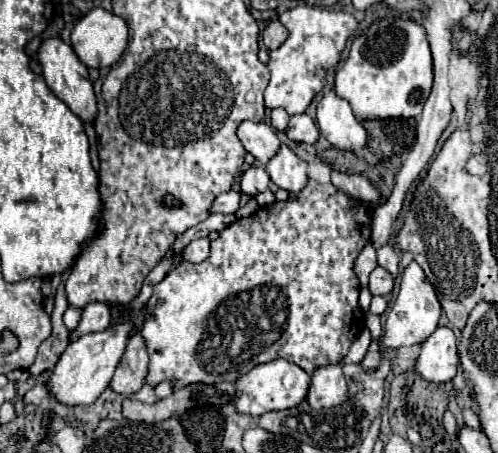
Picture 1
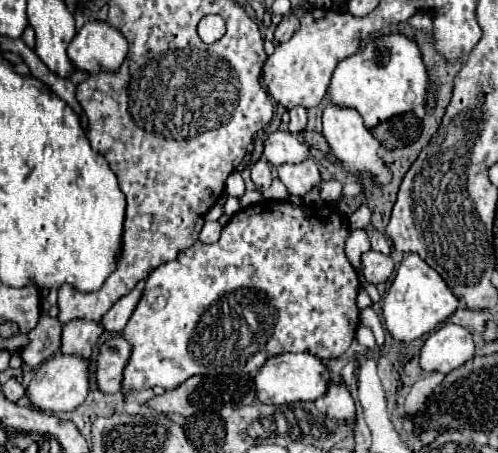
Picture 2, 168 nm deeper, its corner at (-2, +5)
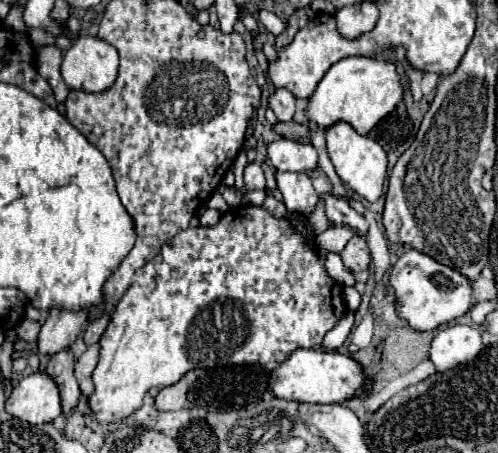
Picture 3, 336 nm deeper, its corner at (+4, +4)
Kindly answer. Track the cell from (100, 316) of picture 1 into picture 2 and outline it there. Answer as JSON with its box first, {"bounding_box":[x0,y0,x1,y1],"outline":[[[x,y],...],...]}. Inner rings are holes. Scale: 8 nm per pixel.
{"bounding_box":[60,318,102,356],"outline":[[[76,318],[64,324],[62,330],[62,348],[60,352],[64,354],[80,354],[80,356],[90,356],[92,346],[102,334],[102,324],[94,320],[84,320]]]}

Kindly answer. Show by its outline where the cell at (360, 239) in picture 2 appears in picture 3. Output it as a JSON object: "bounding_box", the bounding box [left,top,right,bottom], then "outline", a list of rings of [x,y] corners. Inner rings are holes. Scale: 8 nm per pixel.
{"bounding_box":[316,227,354,253],"outline":[[[332,227],[332,229],[316,235],[316,245],[326,251],[340,253],[352,235],[354,235],[354,231],[348,227]]]}

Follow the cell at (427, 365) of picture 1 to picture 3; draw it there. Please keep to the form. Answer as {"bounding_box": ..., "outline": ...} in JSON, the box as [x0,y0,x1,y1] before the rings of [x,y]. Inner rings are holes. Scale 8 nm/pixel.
{"bounding_box":[430,323,482,373],"outline":[[[456,323],[442,329],[430,347],[430,359],[436,371],[444,373],[460,363],[472,361],[482,351],[480,331],[474,325]]]}

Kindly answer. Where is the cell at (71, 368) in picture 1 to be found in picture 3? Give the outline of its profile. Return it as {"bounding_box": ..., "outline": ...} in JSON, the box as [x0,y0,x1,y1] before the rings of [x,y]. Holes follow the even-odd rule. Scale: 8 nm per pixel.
{"bounding_box":[6,373,62,425],"outline":[[[32,373],[20,379],[6,399],[6,411],[8,415],[32,425],[54,421],[62,413],[60,393],[54,379],[46,373]]]}

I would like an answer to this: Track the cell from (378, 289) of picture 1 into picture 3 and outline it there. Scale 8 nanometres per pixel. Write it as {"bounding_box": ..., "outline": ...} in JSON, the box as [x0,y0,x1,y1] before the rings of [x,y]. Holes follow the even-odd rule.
{"bounding_box":[340,233,370,271],"outline":[[[354,233],[354,237],[346,243],[346,247],[342,249],[340,253],[342,261],[344,261],[344,267],[350,269],[350,271],[362,271],[362,269],[368,269],[370,265],[370,251],[368,251],[368,245],[366,245],[366,239],[360,237],[358,233]]]}

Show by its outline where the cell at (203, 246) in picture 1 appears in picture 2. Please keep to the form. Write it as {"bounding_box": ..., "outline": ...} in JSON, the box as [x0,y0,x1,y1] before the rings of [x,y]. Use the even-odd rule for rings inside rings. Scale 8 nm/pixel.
{"bounding_box":[200,222,222,244],"outline":[[[206,222],[204,228],[202,228],[202,232],[200,232],[200,242],[204,242],[204,244],[218,242],[220,230],[222,230],[222,226],[218,222]]]}

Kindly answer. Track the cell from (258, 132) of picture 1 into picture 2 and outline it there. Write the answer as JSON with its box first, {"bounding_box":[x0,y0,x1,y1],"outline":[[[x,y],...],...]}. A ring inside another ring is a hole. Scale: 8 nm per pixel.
{"bounding_box":[264,130,308,164],"outline":[[[276,130],[264,140],[264,156],[270,164],[292,164],[292,162],[302,162],[308,156],[308,148],[290,132]]]}

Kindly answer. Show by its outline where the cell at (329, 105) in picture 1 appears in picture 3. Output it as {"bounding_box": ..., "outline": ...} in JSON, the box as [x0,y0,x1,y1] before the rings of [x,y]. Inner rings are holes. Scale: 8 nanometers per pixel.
{"bounding_box":[324,123,388,203],"outline":[[[336,123],[336,125],[328,127],[324,133],[326,133],[330,159],[336,167],[336,173],[340,175],[342,183],[348,189],[352,189],[356,195],[364,197],[366,201],[370,201],[370,203],[376,201],[382,195],[382,187],[386,181],[386,167],[388,167],[386,151],[382,149],[382,145],[370,137],[358,135],[348,123]]]}

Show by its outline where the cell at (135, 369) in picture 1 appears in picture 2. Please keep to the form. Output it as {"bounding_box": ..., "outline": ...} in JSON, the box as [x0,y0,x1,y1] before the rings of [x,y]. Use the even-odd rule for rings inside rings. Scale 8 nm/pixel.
{"bounding_box":[96,336,130,394],"outline":[[[116,336],[102,344],[96,360],[96,378],[98,388],[102,392],[116,394],[122,390],[122,374],[128,360],[130,360],[130,342],[126,342],[126,338]]]}

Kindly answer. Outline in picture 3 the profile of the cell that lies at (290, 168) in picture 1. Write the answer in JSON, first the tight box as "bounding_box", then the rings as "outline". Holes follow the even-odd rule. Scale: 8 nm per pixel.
{"bounding_box":[276,173,318,215],"outline":[[[278,173],[276,175],[282,201],[290,213],[310,215],[318,203],[318,193],[306,173]]]}

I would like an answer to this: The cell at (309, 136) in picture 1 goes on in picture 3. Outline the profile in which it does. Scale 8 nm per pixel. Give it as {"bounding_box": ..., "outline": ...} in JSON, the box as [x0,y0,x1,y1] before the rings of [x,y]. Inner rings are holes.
{"bounding_box":[268,89,296,121],"outline":[[[276,89],[270,97],[268,97],[268,107],[276,113],[278,121],[292,121],[294,109],[296,109],[296,99],[290,91],[286,89]]]}

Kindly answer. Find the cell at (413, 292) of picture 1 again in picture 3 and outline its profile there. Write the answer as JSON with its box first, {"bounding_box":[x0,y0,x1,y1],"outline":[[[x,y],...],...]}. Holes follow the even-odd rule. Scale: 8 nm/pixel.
{"bounding_box":[390,249,478,331],"outline":[[[410,249],[408,253],[400,255],[390,273],[390,285],[396,291],[398,315],[404,317],[410,327],[418,331],[432,331],[440,325],[446,325],[466,315],[478,301],[474,295],[474,285],[466,275],[460,275],[460,271],[448,265],[436,263],[436,259],[416,249]]]}

